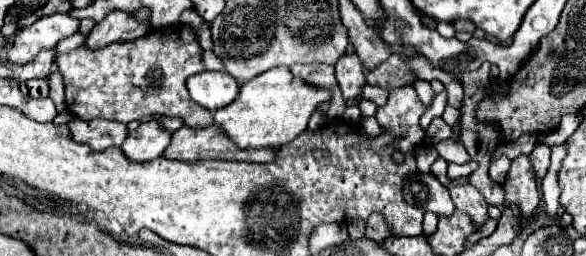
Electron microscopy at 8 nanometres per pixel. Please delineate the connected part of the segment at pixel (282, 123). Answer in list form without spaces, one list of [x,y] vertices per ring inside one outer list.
[[[277,66],[243,84],[235,102],[215,112],[215,124],[219,124],[239,148],[283,146],[307,128],[309,118],[323,102],[331,102],[327,88],[311,86],[293,76],[289,68]]]

